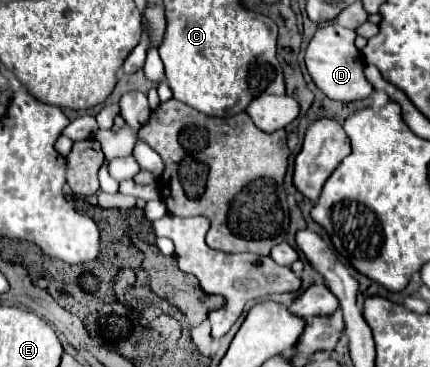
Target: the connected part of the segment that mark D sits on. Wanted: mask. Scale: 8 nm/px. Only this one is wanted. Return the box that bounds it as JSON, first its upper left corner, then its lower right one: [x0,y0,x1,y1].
[305,23,373,103]

